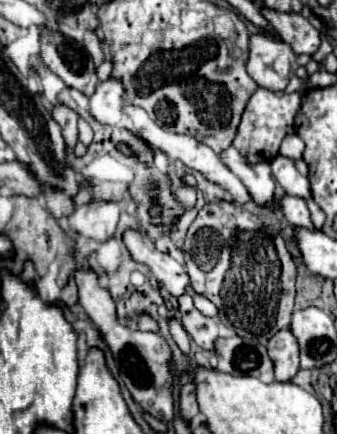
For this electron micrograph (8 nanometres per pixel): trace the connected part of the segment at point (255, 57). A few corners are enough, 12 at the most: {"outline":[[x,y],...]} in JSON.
{"outline":[[250,36],[246,70],[258,86],[284,90],[298,62],[288,44]]}

